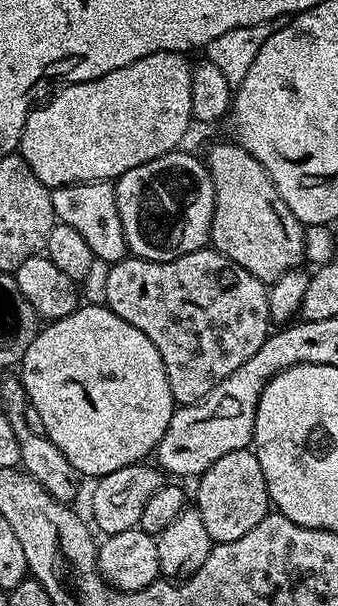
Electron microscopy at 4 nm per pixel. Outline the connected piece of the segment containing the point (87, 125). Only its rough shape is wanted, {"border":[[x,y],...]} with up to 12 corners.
{"border":[[148,54],[59,87],[20,155],[53,190],[175,151],[192,64]]}

